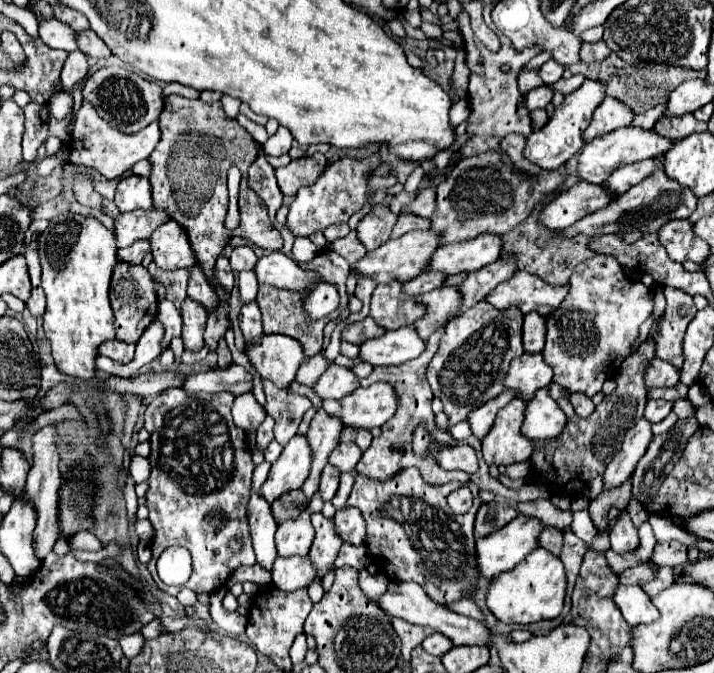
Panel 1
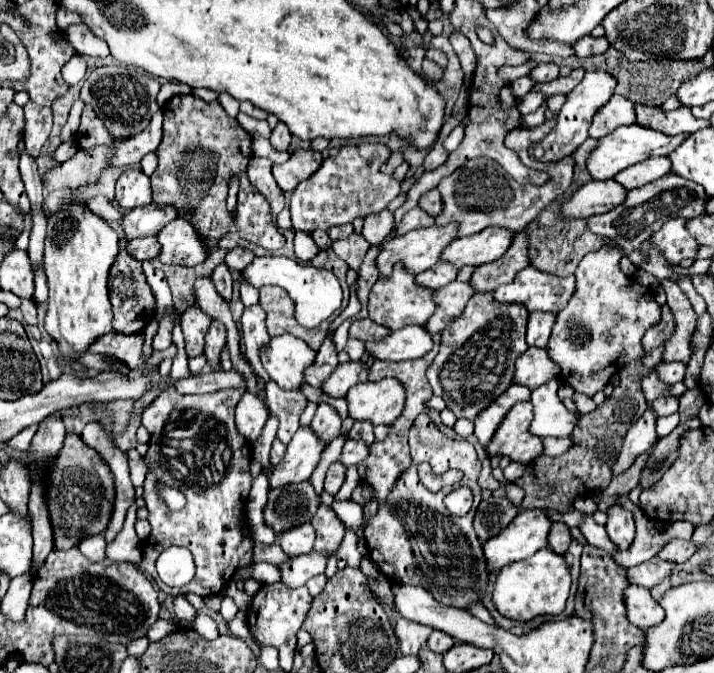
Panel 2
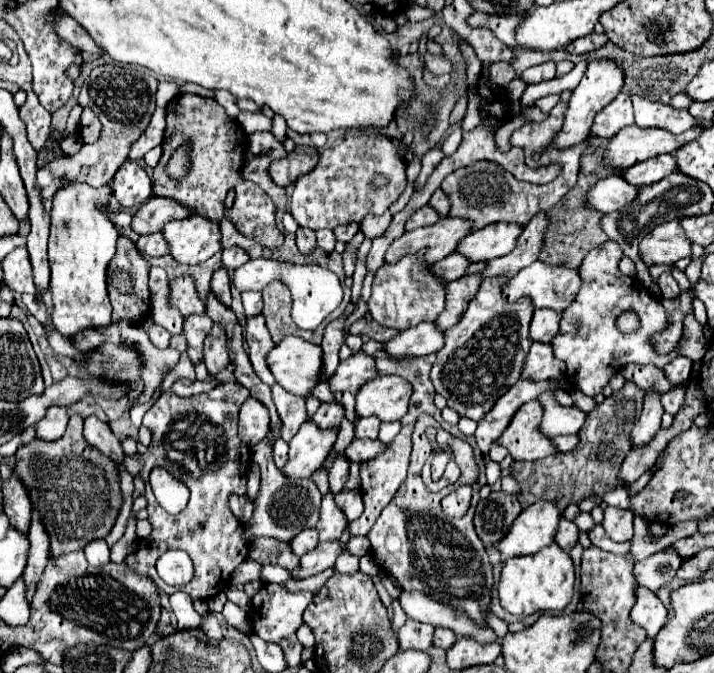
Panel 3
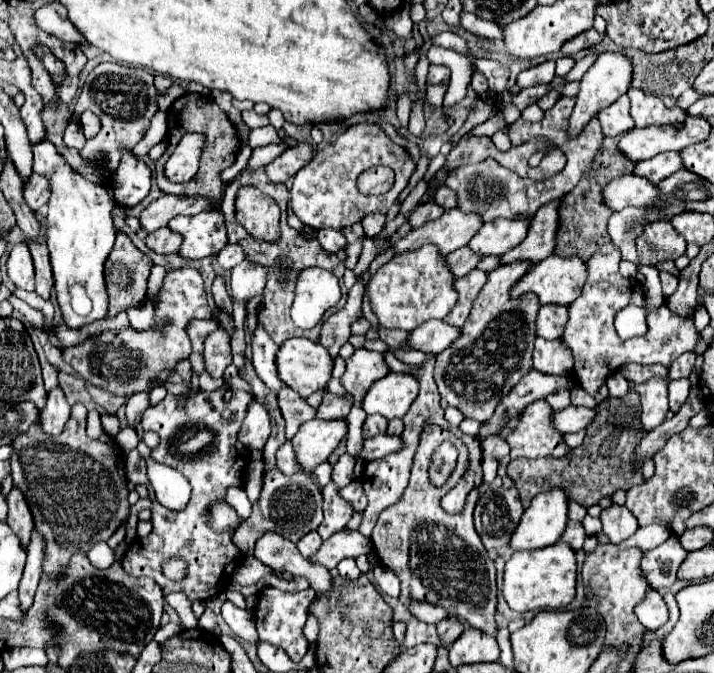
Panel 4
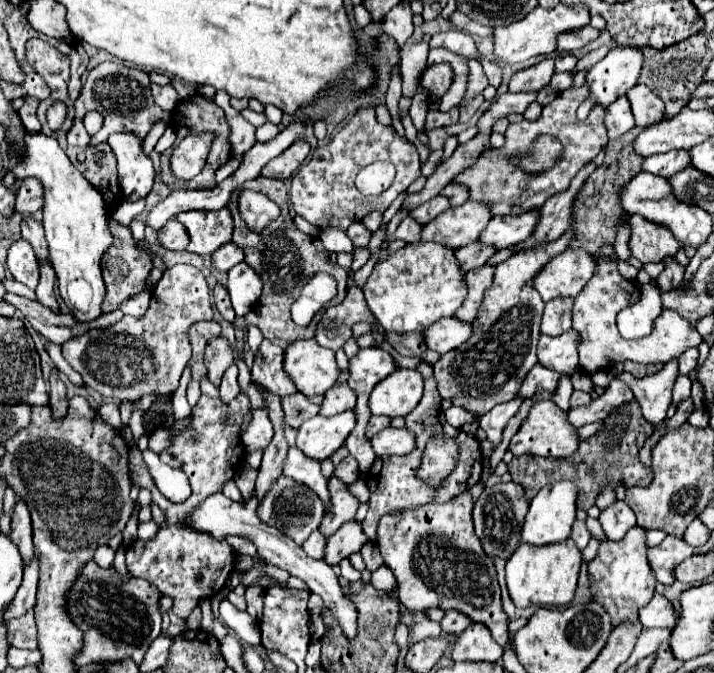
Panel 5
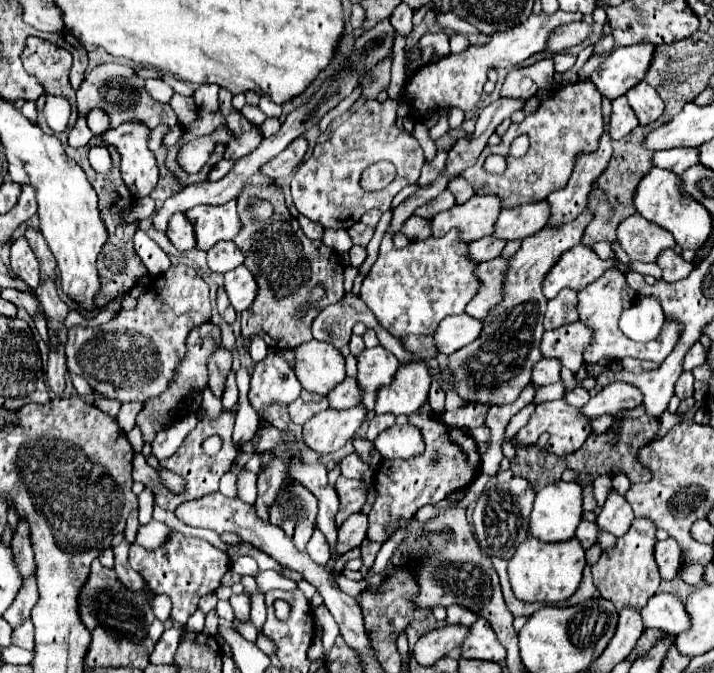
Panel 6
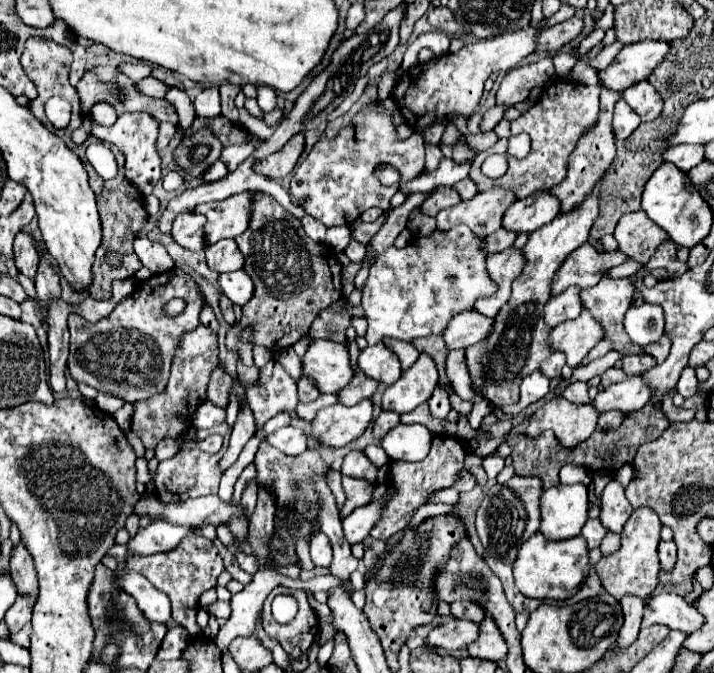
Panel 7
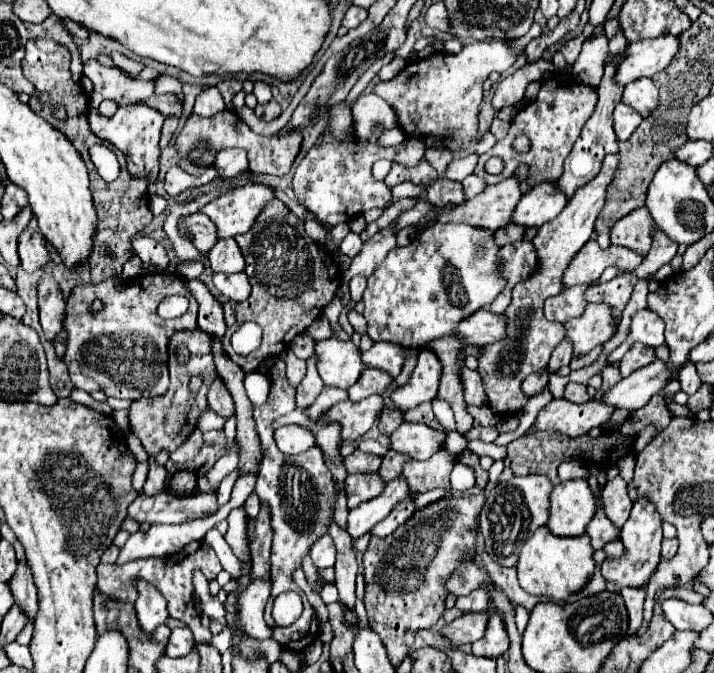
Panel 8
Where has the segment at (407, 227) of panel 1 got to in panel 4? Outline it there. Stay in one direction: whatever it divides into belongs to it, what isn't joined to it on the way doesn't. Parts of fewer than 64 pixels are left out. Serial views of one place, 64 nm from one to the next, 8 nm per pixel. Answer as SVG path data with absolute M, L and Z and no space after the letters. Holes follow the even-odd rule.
M430 200L430 202L426 202L426 204L422 204L422 206L418 206L414 212L412 212L412 216L410 216L410 226L412 228L418 228L418 226L422 226L422 224L426 224L426 222L430 222L430 220L436 220L436 218L440 218L444 212L440 210L440 206L434 206L434 200Z

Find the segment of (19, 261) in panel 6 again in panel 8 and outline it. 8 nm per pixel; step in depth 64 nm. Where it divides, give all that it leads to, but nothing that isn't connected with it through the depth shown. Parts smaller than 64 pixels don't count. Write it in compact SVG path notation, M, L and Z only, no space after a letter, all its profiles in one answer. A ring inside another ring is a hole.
M26 228L20 236L18 236L18 256L20 256L20 266L32 274L36 270L40 270L50 256L50 250L46 246L46 240L36 232Z

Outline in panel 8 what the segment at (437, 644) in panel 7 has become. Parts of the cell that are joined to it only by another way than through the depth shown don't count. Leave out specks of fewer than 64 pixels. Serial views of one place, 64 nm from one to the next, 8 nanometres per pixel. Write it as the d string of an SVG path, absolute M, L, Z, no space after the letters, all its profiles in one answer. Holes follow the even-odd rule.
M490 612L486 614L464 614L460 618L456 618L454 622L446 624L440 634L450 640L452 648L458 648L462 644L472 644L478 638L482 638L484 630L486 630L486 622L488 622Z

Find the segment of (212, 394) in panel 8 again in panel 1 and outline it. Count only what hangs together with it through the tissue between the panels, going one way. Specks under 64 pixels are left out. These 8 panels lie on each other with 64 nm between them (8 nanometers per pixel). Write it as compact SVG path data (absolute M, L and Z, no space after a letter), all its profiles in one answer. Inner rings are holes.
M176 94L164 98L164 110L160 114L162 138L156 150L150 154L150 184L154 208L168 212L168 216L178 222L188 236L192 254L206 274L208 282L218 294L216 310L208 312L208 322L204 330L204 342L210 350L216 350L218 340L228 328L228 308L230 292L218 286L214 276L214 264L218 254L234 236L224 228L224 216L228 210L228 190L226 190L226 170L238 166L244 174L258 156L258 144L236 120L228 118L220 102L206 104L202 100L188 100Z

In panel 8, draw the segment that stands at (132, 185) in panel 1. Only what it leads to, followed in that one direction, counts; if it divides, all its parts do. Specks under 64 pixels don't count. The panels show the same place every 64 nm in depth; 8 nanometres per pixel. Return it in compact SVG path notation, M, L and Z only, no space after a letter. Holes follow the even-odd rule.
M132 104L132 106L122 106L118 108L118 112L114 114L114 118L102 118L96 108L88 110L88 124L90 130L114 144L118 150L122 150L126 154L126 162L128 162L128 172L132 178L146 178L148 184L154 184L158 178L158 164L160 164L160 148L158 148L158 140L160 140L160 128L164 124L162 114L156 114L156 110L152 110L146 104Z

